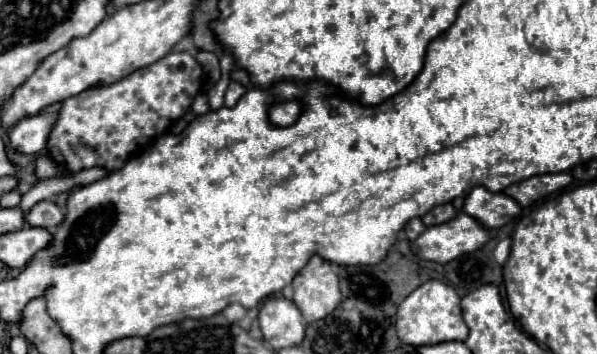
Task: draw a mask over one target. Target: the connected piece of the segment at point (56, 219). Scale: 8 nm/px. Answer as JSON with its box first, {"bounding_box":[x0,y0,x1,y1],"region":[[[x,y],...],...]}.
{"bounding_box":[27,200,63,228],"region":[[[43,200],[43,202],[37,202],[29,214],[27,214],[27,222],[31,226],[41,226],[41,228],[55,228],[63,222],[63,212],[61,208],[55,204],[55,202],[49,202],[49,200]]]}

